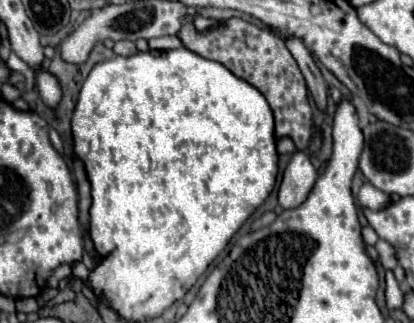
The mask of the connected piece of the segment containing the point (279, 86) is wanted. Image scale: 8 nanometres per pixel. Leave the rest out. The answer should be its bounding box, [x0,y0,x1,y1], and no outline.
[176,18,320,150]

